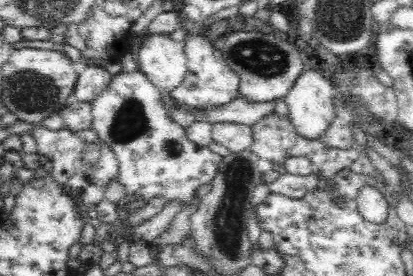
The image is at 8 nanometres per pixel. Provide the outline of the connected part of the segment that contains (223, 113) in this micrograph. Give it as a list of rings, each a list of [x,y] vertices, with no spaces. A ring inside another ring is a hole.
[[[243,97],[235,98],[225,106],[209,108],[209,110],[192,110],[186,104],[179,103],[179,105],[190,110],[194,114],[195,120],[207,121],[212,125],[218,122],[232,122],[251,127],[253,124],[257,124],[259,118],[265,118],[265,115],[275,112],[273,101],[249,102]]]

